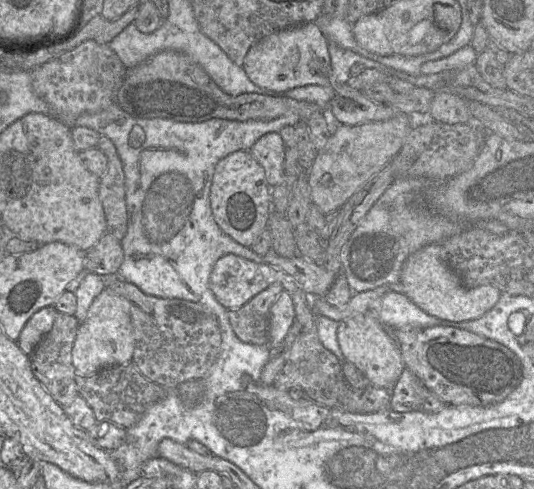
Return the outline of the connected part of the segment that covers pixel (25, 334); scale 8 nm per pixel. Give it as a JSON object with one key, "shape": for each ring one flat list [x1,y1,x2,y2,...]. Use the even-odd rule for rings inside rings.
{"shape":[[53,306,35,312,26,322,16,341,23,353,30,356,43,337,52,329,57,312]]}

